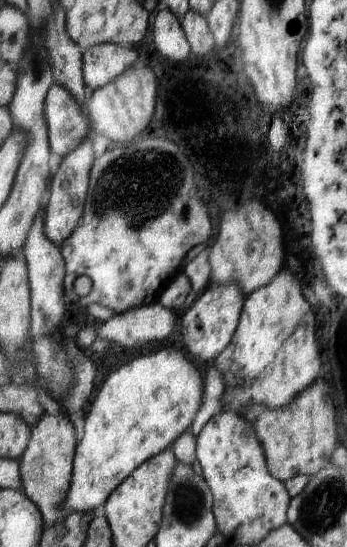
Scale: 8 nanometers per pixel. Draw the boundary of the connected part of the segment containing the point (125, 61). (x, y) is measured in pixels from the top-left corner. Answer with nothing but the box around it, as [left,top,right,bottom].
[82,42,137,91]

